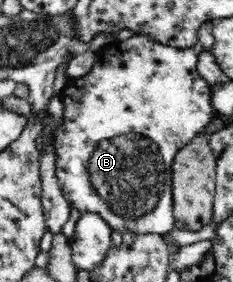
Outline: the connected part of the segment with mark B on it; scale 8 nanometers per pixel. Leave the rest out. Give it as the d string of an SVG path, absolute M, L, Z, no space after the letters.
M206 21L197 30L197 43L189 48L171 47L161 44L148 35L142 33L133 35L125 40L115 40L102 48L96 56L96 62L92 70L81 78L72 78L64 85L59 96L64 105L63 123L54 129L52 137L52 146L56 153L55 173L59 180L63 194L67 194L69 204L81 214L93 214L101 216L109 225L112 231L123 234L123 231L133 232L133 235L155 234L161 237L173 231L175 226L174 218L174 198L173 188L171 187L171 167L175 155L188 143L191 143L195 137L201 134L201 131L213 121L214 114L217 114L215 108L211 106L211 86L209 82L197 73L197 60L199 54L211 49L214 43L212 32L212 21Z

